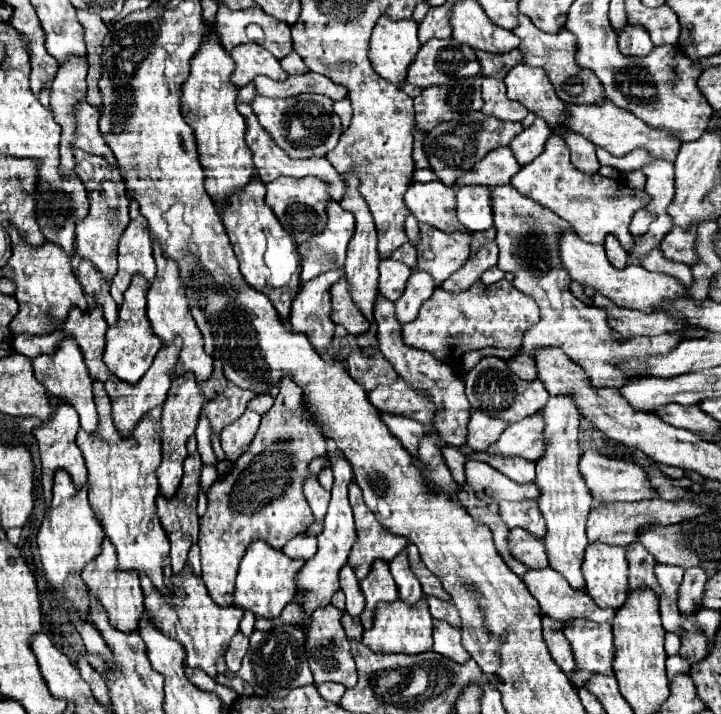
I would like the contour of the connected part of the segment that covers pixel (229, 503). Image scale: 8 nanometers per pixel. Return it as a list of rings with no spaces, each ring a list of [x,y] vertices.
[[[283,378],[279,380],[275,404],[263,414],[261,426],[247,452],[235,460],[227,476],[221,476],[207,490],[209,508],[201,518],[199,530],[203,582],[209,596],[221,608],[233,604],[237,568],[249,544],[263,540],[275,550],[281,550],[293,536],[313,524],[303,484],[311,474],[309,462],[317,456],[327,456],[327,438],[303,402],[303,390],[291,378]]]

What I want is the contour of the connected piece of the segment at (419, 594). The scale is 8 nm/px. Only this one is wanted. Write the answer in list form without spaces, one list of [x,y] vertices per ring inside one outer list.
[[[399,552],[399,556],[395,556],[395,560],[391,560],[389,568],[395,578],[399,598],[403,602],[407,602],[409,606],[415,606],[423,598],[423,590],[421,590],[419,580],[415,578],[415,574],[411,572],[411,568],[407,564],[407,552]]]

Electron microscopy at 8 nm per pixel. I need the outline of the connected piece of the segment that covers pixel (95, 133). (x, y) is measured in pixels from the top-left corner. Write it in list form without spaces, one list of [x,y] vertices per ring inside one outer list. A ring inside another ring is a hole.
[[[81,100],[81,104],[75,104],[75,112],[73,114],[75,114],[75,122],[77,122],[73,146],[75,148],[81,148],[85,152],[107,156],[107,160],[111,164],[115,164],[113,152],[109,150],[109,146],[105,144],[105,140],[101,138],[101,132],[97,128],[97,122],[99,122],[99,114],[101,112],[97,108],[89,106],[85,100]]]

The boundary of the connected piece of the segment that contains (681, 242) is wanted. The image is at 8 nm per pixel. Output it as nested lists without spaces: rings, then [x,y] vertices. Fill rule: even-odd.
[[[697,222],[689,224],[687,228],[673,226],[659,244],[659,250],[663,252],[663,256],[667,260],[683,262],[683,264],[689,264],[689,266],[699,262],[699,256],[697,256],[697,250],[695,250],[697,228],[699,228]]]

